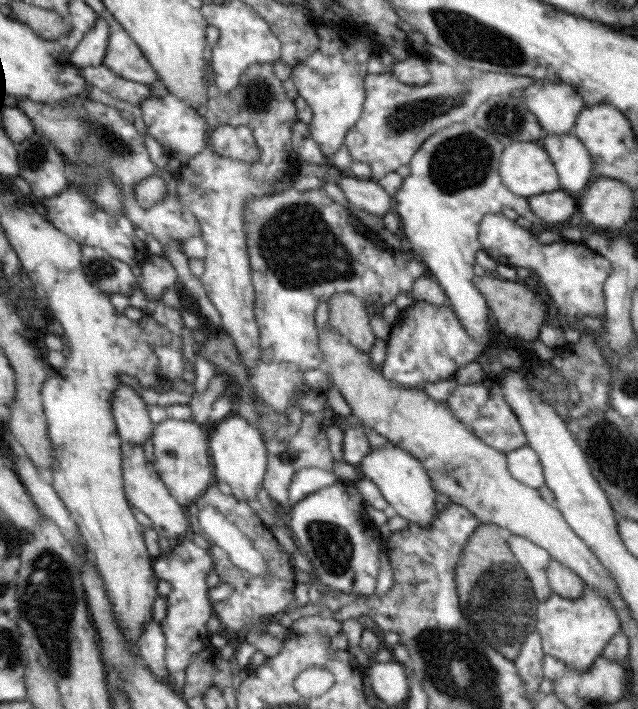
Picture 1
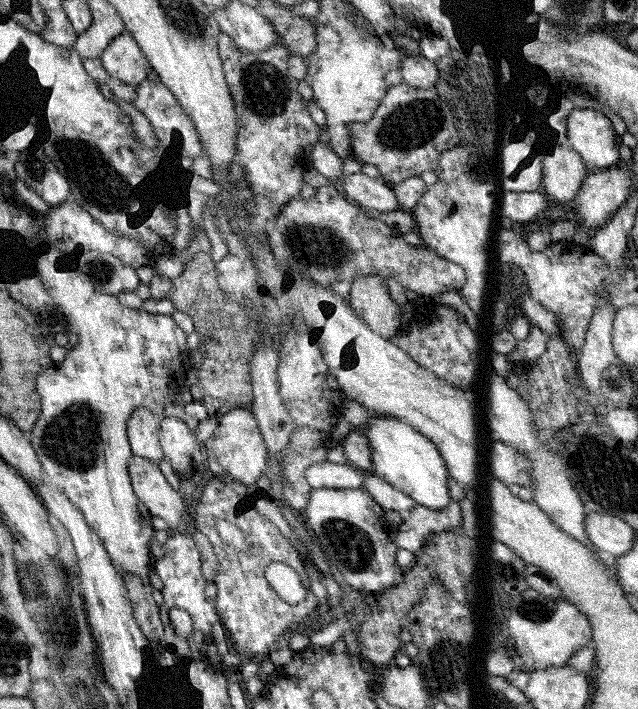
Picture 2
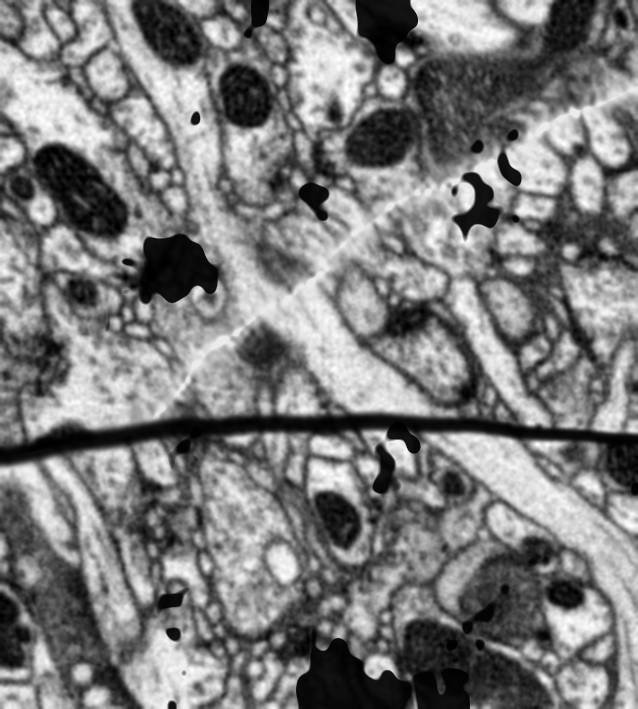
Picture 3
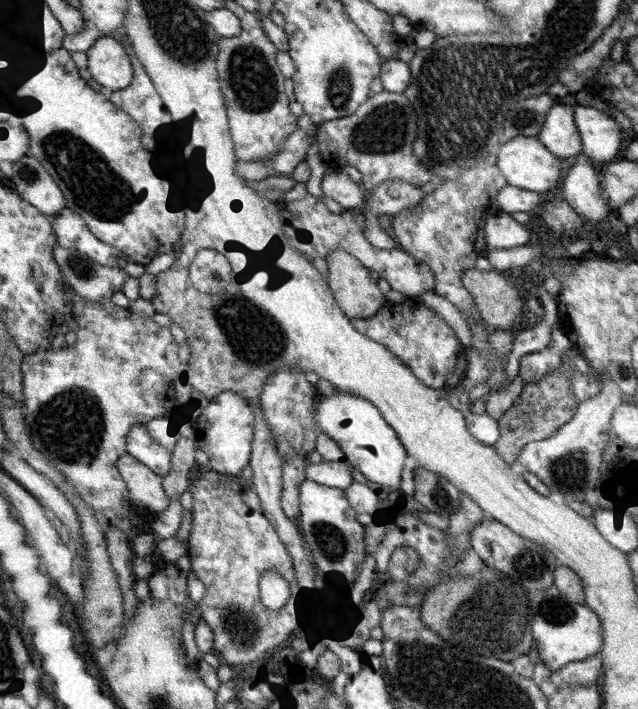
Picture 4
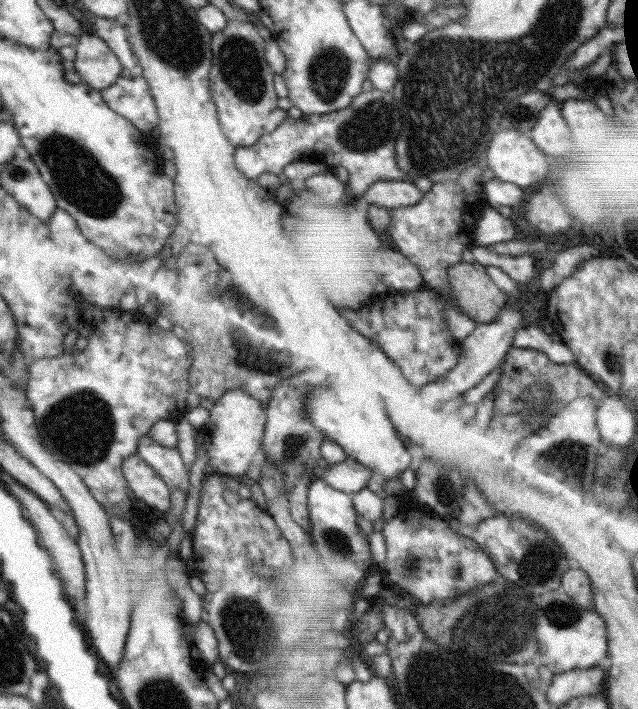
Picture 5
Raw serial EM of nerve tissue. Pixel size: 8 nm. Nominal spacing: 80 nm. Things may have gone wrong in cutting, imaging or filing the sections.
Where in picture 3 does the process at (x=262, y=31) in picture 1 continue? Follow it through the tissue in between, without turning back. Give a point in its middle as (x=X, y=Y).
(x=222, y=32)

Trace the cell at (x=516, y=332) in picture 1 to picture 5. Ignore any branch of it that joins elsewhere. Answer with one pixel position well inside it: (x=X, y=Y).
(x=475, y=295)

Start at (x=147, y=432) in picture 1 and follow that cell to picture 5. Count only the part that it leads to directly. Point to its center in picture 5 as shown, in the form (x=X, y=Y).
(x=170, y=464)

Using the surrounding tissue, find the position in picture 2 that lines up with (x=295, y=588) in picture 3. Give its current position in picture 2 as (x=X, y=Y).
(x=302, y=612)

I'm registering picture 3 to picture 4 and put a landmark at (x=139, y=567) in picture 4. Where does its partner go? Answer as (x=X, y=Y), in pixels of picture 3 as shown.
(x=146, y=542)

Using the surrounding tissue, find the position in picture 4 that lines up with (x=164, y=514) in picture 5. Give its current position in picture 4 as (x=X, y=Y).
(x=155, y=510)

